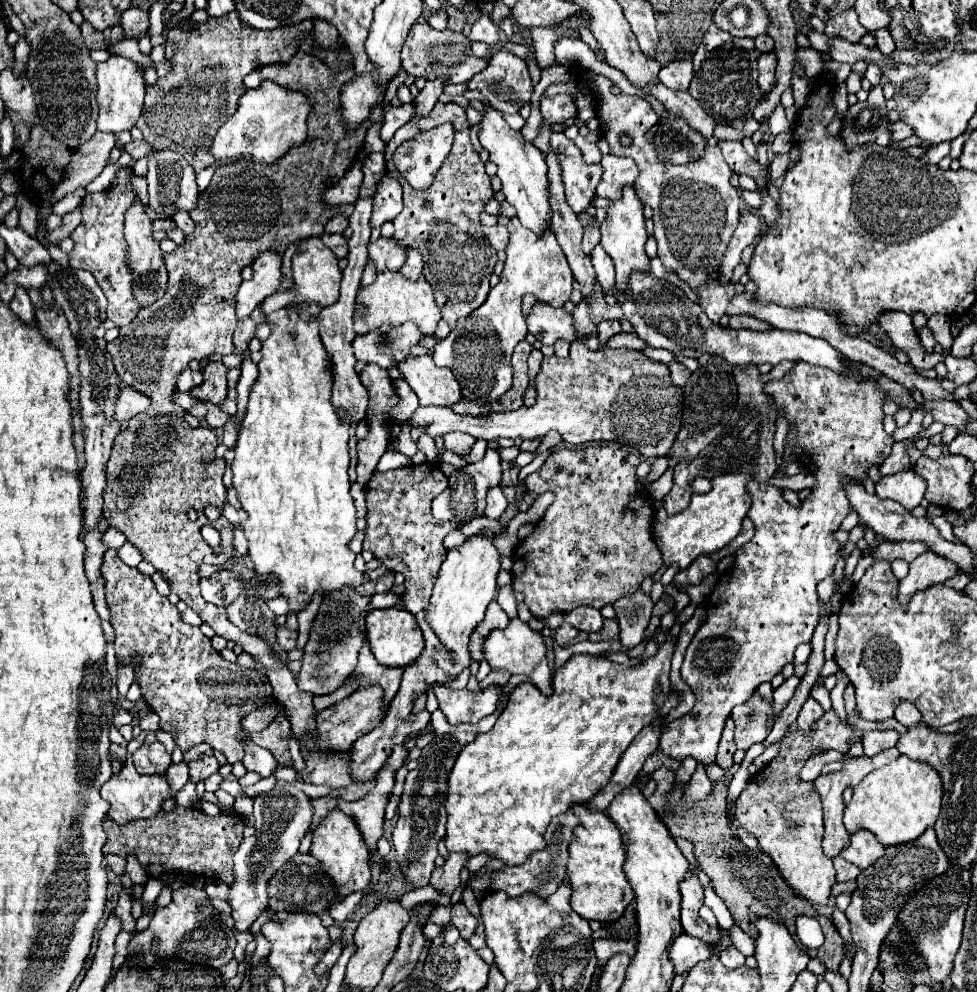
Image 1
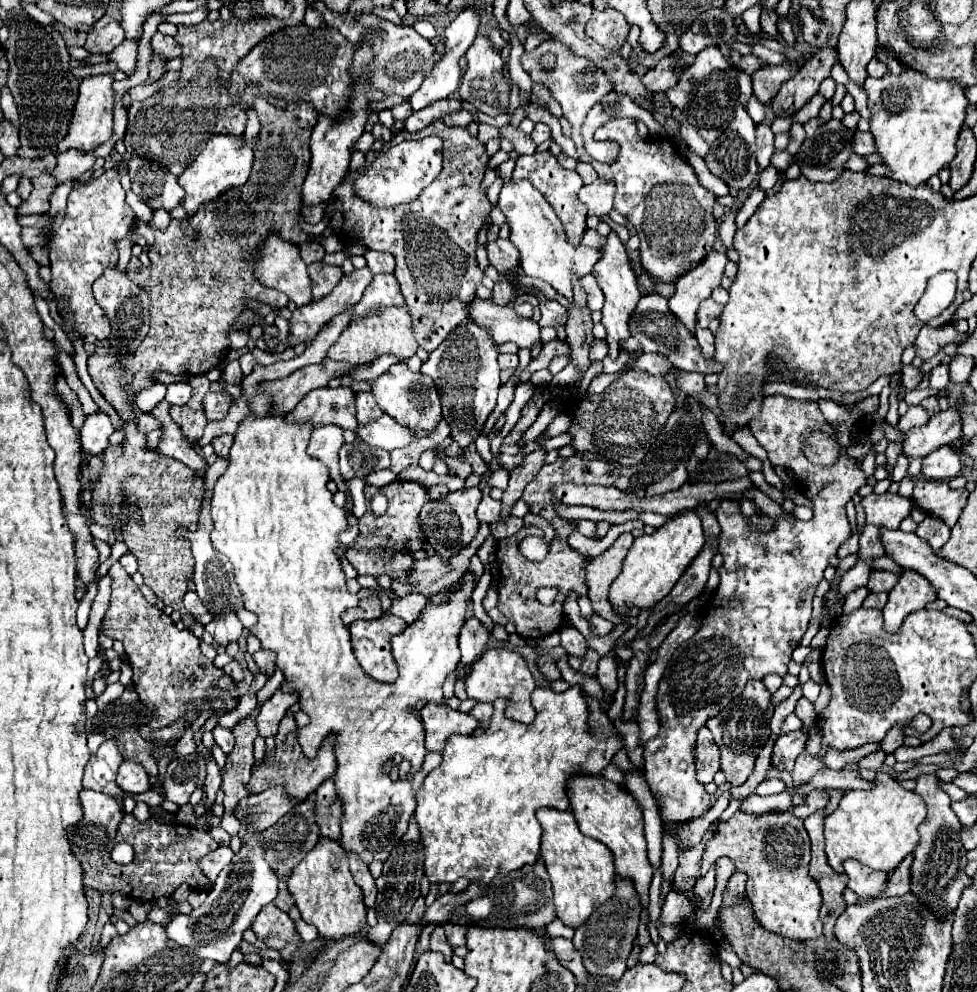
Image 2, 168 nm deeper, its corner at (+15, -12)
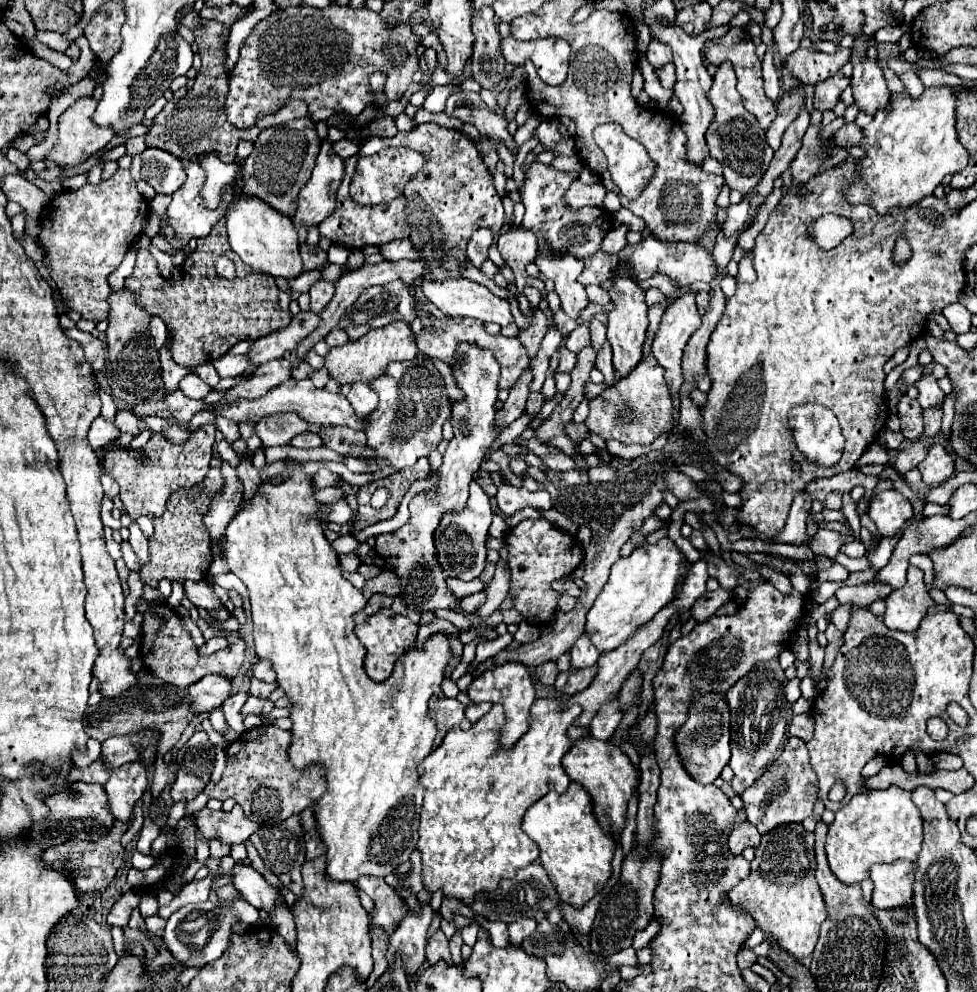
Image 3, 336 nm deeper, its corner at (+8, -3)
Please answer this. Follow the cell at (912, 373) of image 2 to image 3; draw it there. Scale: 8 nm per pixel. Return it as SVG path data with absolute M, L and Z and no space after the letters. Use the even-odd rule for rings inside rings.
M923 375L919 379L919 383L915 383L919 389L919 397L917 401L921 403L923 409L937 409L943 405L945 401L945 393L939 389L937 379L933 375Z

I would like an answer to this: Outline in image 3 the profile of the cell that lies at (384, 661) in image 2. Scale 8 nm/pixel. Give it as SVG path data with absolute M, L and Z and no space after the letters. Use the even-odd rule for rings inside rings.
M391 609L379 611L379 615L373 615L365 625L357 625L357 637L363 643L363 647L367 649L365 673L369 675L369 679L373 679L373 681L385 681L385 679L391 677L393 667L395 667L395 661L405 651L409 651L415 645L417 629L419 629L417 623L413 623L405 615L393 613Z

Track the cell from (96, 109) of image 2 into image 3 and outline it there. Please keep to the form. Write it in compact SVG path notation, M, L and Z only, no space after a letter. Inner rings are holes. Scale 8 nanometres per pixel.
M83 97L79 99L75 105L71 105L61 117L59 117L59 129L57 129L57 141L53 145L53 149L45 155L45 159L61 165L61 167L79 167L83 165L91 155L95 155L97 151L101 151L111 139L113 139L113 131L105 131L101 127L95 127L91 115L97 107L97 101L93 97Z

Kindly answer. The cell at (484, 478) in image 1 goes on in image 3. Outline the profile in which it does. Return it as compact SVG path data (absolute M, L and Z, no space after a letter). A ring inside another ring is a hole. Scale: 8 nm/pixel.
M473 481L471 489L469 489L469 501L467 507L463 509L463 513L459 515L445 515L435 531L435 545L437 545L437 555L439 555L439 563L443 563L443 571L447 573L447 577L457 577L463 581L471 581L475 577L481 575L481 571L485 569L485 561L487 561L487 549L485 549L485 541L487 541L487 531L491 525L491 505L489 505L489 497L485 495L485 491Z

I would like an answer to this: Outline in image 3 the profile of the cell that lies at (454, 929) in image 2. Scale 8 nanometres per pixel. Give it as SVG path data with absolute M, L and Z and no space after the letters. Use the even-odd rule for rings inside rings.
M455 933L449 943L451 943L451 959L453 959L453 963L463 967L463 959L461 959L461 945L463 945L463 941L461 941L461 933Z

